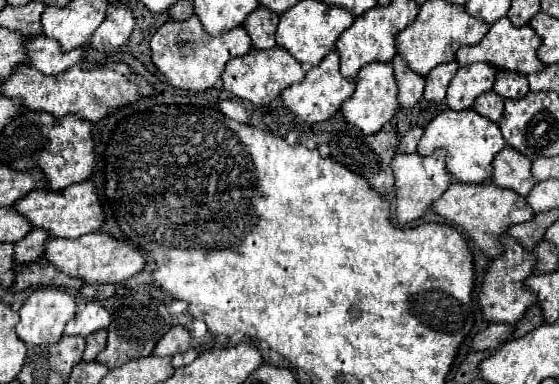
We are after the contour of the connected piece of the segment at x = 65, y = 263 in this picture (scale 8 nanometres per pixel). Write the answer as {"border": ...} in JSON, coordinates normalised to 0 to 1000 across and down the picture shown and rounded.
{"border":[[[168,604],[143,615],[140,625],[118,620],[89,620],[82,635],[82,677],[97,688],[104,703],[118,708],[122,719],[140,719],[154,740],[215,740],[225,734],[233,719],[254,708],[261,677],[258,656],[229,625],[204,620],[190,604]]]}

